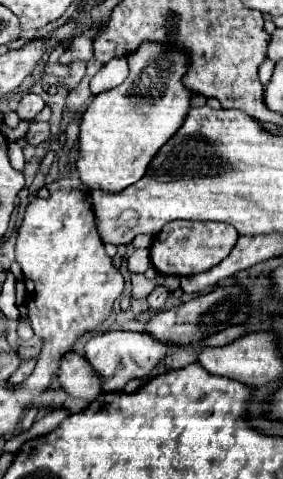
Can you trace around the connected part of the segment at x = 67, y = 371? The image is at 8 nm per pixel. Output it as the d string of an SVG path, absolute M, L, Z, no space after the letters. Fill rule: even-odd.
M67 353L65 359L61 361L59 369L59 383L65 389L67 395L93 401L97 395L103 391L103 381L101 375L91 367L89 359L79 353Z

